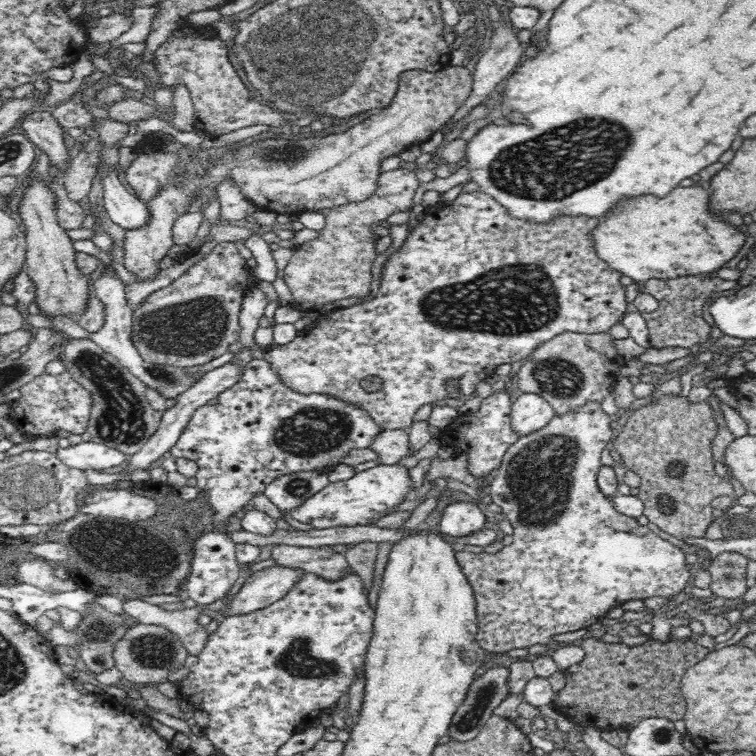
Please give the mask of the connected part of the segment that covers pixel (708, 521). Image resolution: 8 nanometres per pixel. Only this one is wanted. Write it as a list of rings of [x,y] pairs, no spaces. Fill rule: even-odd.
[[[664,394],[660,397],[655,404],[647,404],[640,407],[640,409],[634,410],[628,420],[625,422],[622,432],[613,440],[614,450],[621,455],[621,459],[626,466],[627,470],[633,470],[636,476],[640,476],[640,486],[636,488],[636,496],[644,503],[644,516],[648,517],[650,525],[662,535],[669,537],[673,541],[676,541],[680,545],[684,546],[684,539],[686,538],[705,538],[707,528],[714,522],[716,516],[714,516],[714,510],[710,502],[717,496],[722,494],[730,494],[733,492],[732,483],[730,481],[720,477],[716,471],[714,471],[714,458],[711,452],[711,440],[717,431],[718,424],[714,421],[714,412],[708,402],[703,401],[699,403],[689,402],[686,397],[681,397],[680,394]]]

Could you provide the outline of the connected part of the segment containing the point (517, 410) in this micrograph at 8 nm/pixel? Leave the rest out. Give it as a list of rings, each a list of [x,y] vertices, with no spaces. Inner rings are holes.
[[[522,393],[511,406],[512,429],[526,436],[544,428],[555,415],[552,405],[536,393]]]

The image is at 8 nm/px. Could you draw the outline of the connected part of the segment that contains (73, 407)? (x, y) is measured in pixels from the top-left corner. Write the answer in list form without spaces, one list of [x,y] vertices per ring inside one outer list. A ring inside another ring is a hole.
[[[68,371],[55,375],[44,372],[19,390],[21,396],[11,404],[10,419],[26,435],[50,437],[58,430],[81,435],[87,430],[93,400]]]

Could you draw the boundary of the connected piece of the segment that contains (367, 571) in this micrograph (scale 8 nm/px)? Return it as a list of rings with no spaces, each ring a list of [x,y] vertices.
[[[362,542],[358,545],[354,545],[343,554],[348,565],[350,565],[350,568],[356,571],[362,578],[365,585],[365,592],[367,593],[373,584],[373,577],[375,576],[374,568],[378,550],[379,544],[374,542]]]

